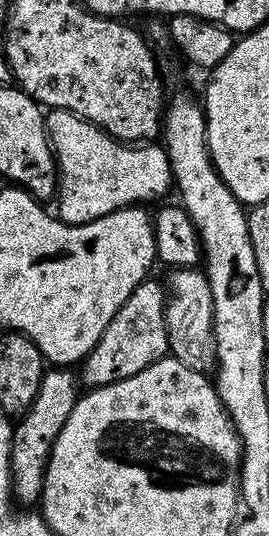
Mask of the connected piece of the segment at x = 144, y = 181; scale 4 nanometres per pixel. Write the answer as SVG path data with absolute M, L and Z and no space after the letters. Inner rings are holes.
M50 109L45 114L45 135L49 138L49 147L53 150L53 161L57 163L57 189L55 191L55 203L57 202L56 217L60 218L69 226L78 226L79 224L87 224L91 220L95 220L99 216L107 216L116 210L124 210L126 206L137 206L138 204L149 204L152 198L161 198L165 193L170 193L171 187L174 185L173 169L169 163L169 157L165 151L164 145L161 144L122 144L117 139L106 134L105 131L99 129L95 124L86 122L84 118L80 118L78 114L72 114L70 110Z

